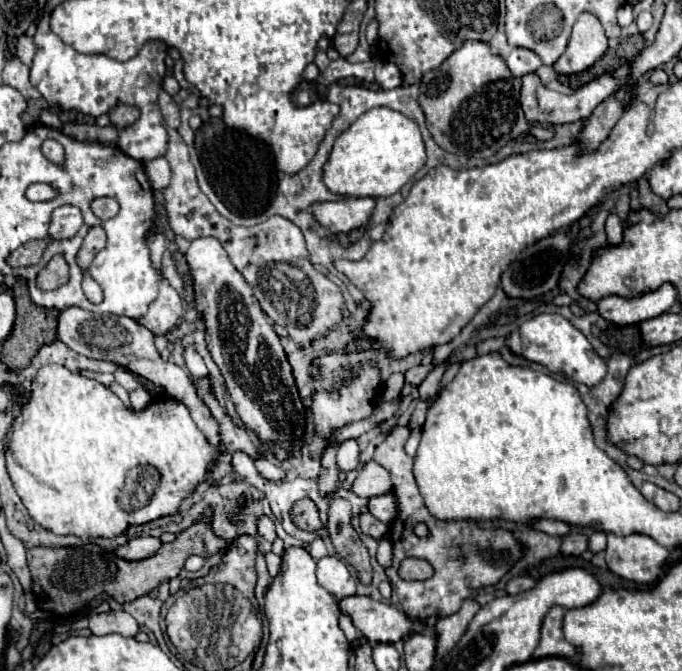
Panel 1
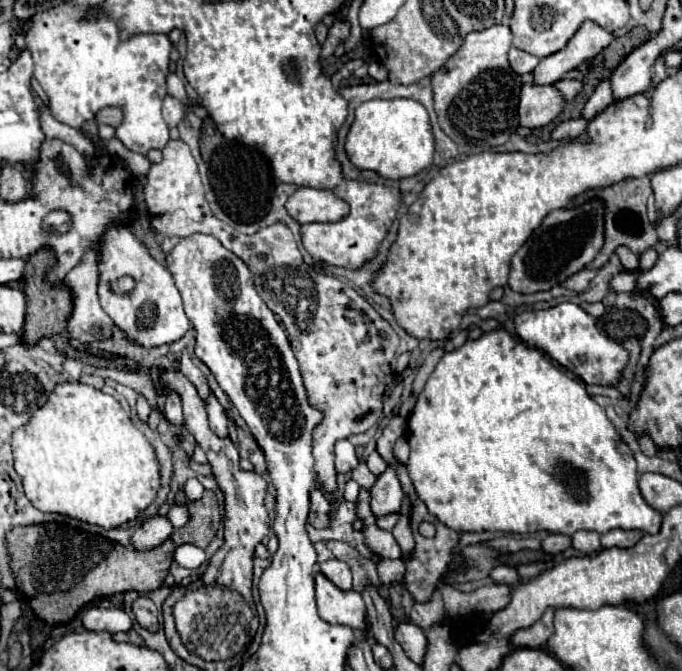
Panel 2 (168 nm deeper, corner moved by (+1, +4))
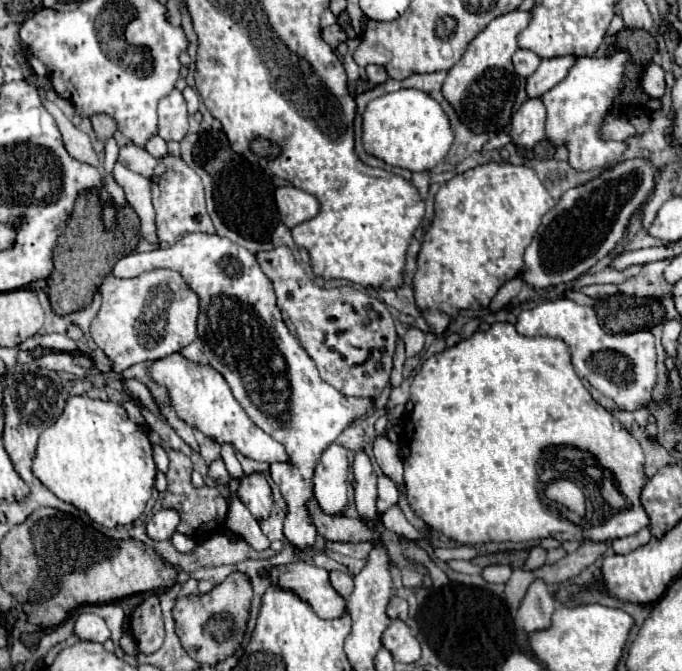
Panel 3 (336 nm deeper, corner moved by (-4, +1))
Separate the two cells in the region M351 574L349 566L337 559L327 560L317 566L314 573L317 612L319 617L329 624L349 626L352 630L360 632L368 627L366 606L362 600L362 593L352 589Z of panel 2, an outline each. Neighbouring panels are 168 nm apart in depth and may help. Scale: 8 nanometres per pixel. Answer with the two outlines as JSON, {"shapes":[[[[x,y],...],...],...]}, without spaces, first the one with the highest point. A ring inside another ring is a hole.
{"shapes":[[[[330,559],[322,562],[316,568],[339,590],[348,591],[352,589],[352,572],[345,562],[337,559]]],[[[315,570],[314,580],[317,612],[321,619],[329,624],[349,626],[356,632],[366,630],[368,623],[362,593],[353,589],[339,590],[318,570]]]]}

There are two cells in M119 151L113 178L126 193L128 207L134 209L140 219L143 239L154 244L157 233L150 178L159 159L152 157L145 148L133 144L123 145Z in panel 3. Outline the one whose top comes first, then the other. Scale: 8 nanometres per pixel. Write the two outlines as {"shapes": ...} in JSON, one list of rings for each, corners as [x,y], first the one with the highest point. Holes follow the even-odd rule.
{"shapes":[[[[133,144],[123,145],[119,151],[118,162],[122,163],[130,171],[134,171],[146,178],[151,178],[153,169],[159,159],[152,157],[145,148],[134,146]]],[[[117,162],[113,168],[113,178],[126,193],[128,207],[134,209],[141,222],[143,239],[149,243],[157,242],[155,211],[151,200],[151,181],[143,175],[130,171]]]]}

